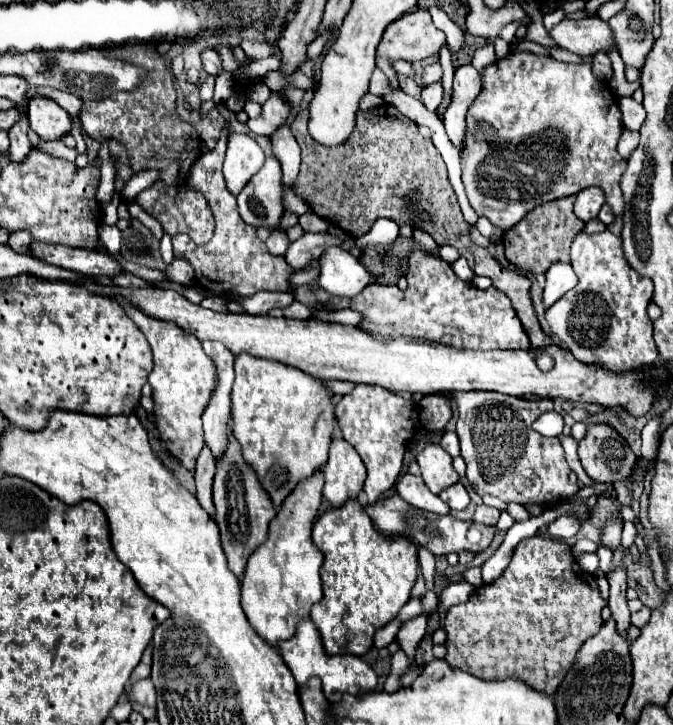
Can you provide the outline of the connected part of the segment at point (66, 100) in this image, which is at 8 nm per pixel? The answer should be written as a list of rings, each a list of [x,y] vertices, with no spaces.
[[[31,88],[29,90],[29,96],[33,96],[33,94],[43,94],[43,96],[49,96],[49,98],[53,98],[55,102],[59,102],[73,118],[77,118],[79,116],[79,110],[83,108],[83,100],[79,100],[77,96],[73,96],[73,94],[67,94],[67,92],[57,92],[57,90],[51,90],[51,88]]]

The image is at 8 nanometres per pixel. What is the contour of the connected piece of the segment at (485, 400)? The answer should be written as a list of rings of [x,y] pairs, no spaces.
[[[459,390],[451,392],[451,398],[459,408],[457,434],[463,444],[467,480],[479,496],[491,494],[503,502],[539,504],[543,508],[551,508],[577,494],[579,486],[569,480],[571,468],[565,460],[559,438],[541,436],[531,428],[543,412],[553,410],[553,400],[525,400],[489,390]]]

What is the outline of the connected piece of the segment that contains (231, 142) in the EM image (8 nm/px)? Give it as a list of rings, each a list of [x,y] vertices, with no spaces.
[[[239,132],[227,134],[227,154],[223,164],[223,176],[227,182],[227,188],[233,194],[239,194],[239,190],[249,182],[249,178],[263,166],[263,150],[261,146],[249,136]]]

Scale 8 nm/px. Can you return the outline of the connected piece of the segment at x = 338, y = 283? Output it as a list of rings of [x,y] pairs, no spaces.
[[[327,246],[317,258],[319,286],[331,294],[353,298],[369,284],[369,272],[341,246]]]

